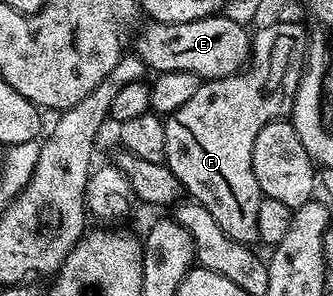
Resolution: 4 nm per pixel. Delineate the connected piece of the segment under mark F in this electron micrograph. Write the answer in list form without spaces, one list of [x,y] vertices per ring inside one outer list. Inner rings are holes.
[[[277,23],[267,25],[266,27],[258,27],[251,35],[251,50],[247,56],[247,64],[249,68],[238,70],[231,75],[225,75],[222,79],[211,79],[202,82],[201,87],[195,93],[195,97],[191,97],[191,101],[187,101],[187,105],[183,105],[178,111],[174,111],[172,115],[164,120],[165,124],[165,166],[171,169],[171,173],[175,173],[175,177],[181,183],[182,188],[186,192],[189,191],[194,195],[192,198],[196,200],[200,206],[205,207],[210,213],[211,217],[215,217],[215,221],[219,225],[219,229],[223,233],[227,233],[227,237],[231,237],[235,241],[244,243],[246,245],[253,245],[258,242],[257,237],[257,217],[259,215],[259,205],[263,198],[259,185],[255,181],[255,173],[251,165],[251,153],[255,145],[255,137],[259,137],[259,133],[266,127],[270,121],[276,120],[277,115],[281,111],[281,90],[285,87],[285,70],[289,67],[289,58],[293,55],[293,50],[297,47],[297,42],[303,39],[303,31],[301,35],[301,27],[296,23]]]

